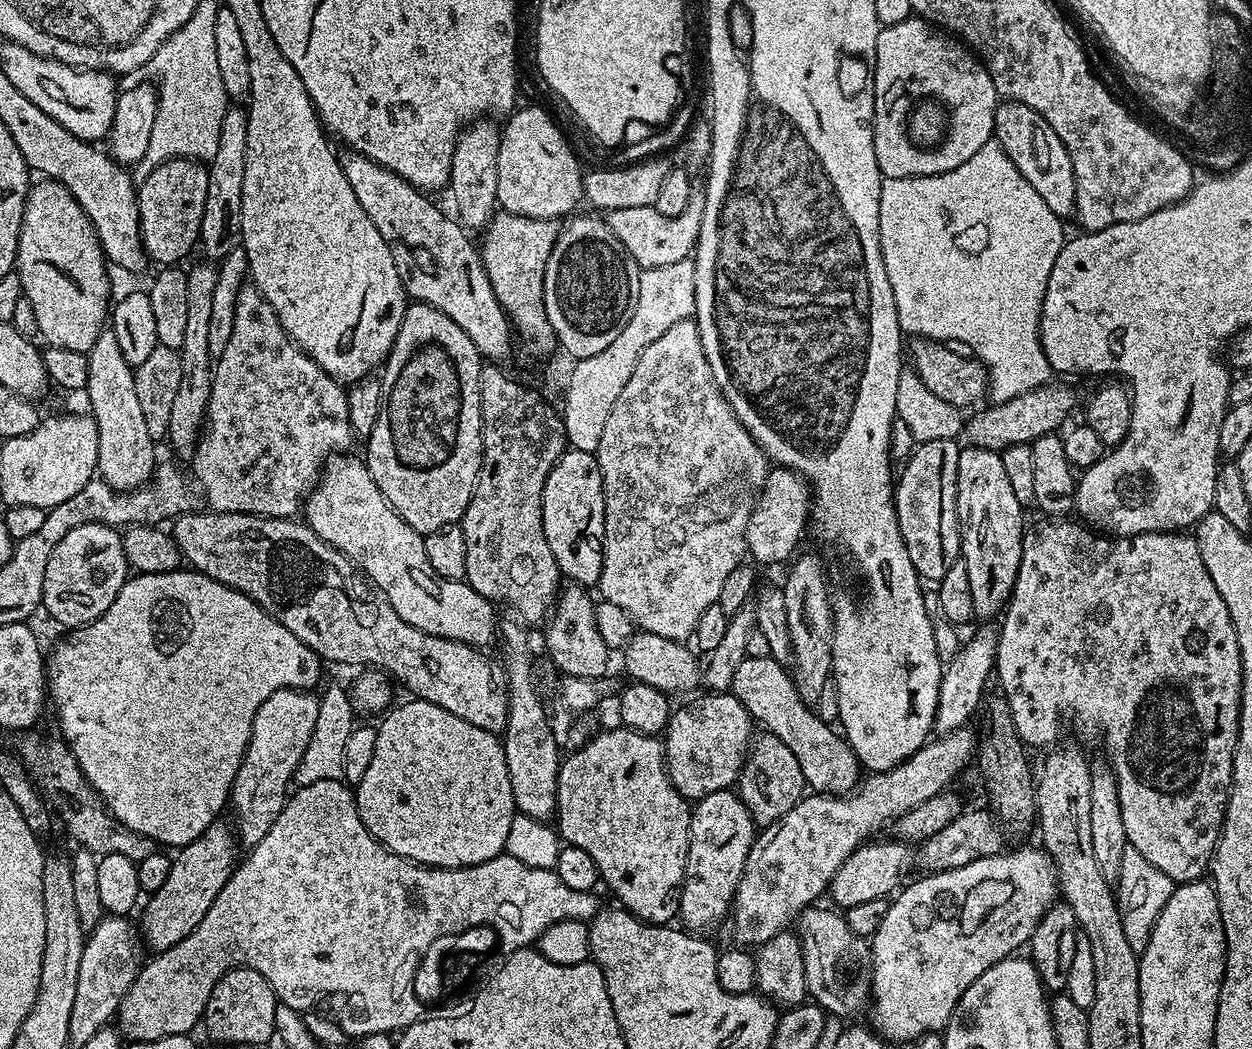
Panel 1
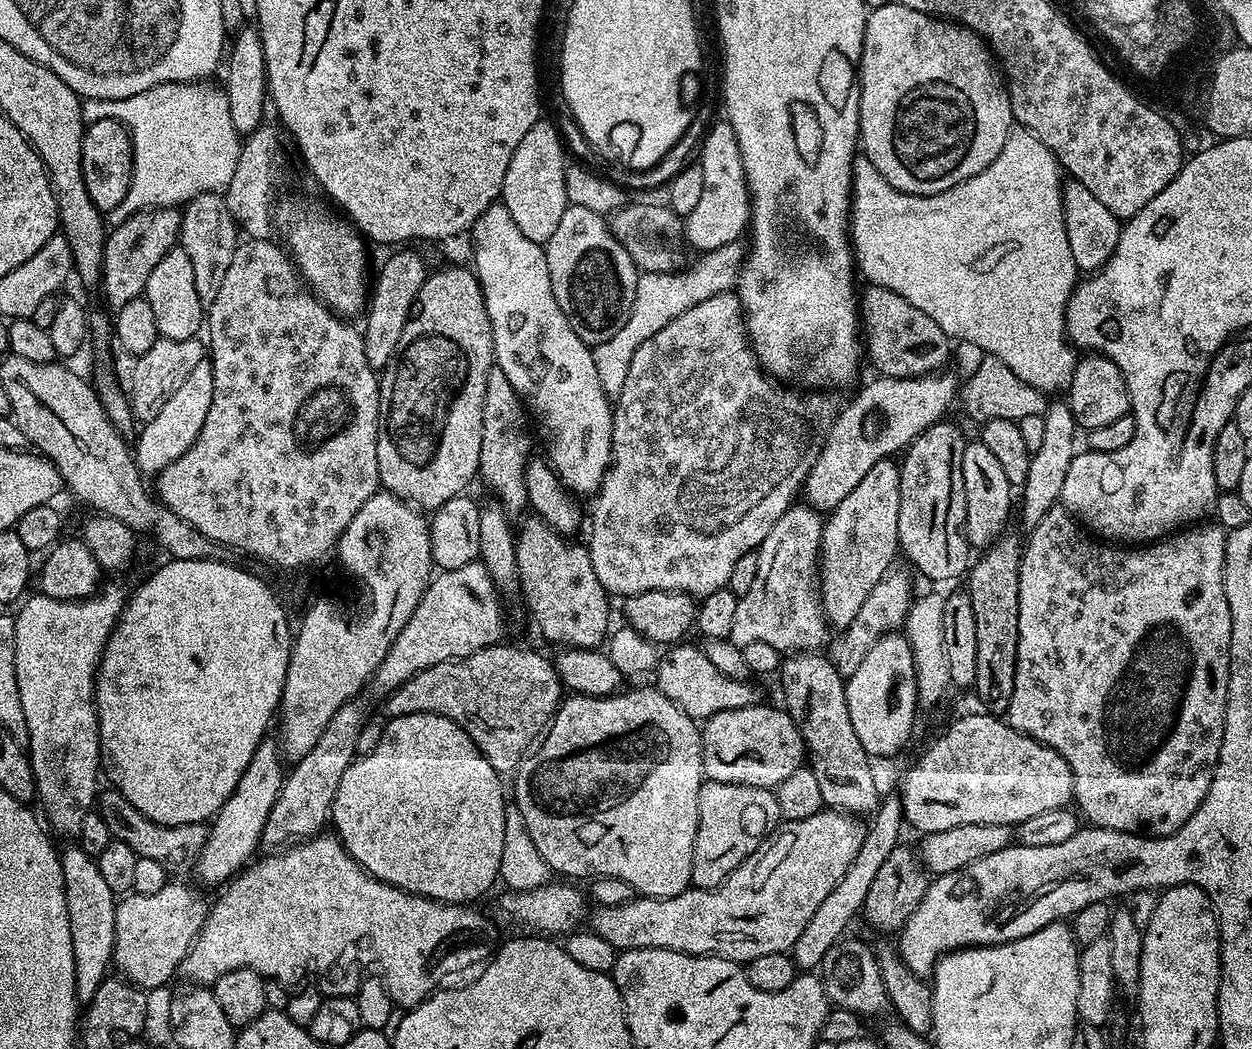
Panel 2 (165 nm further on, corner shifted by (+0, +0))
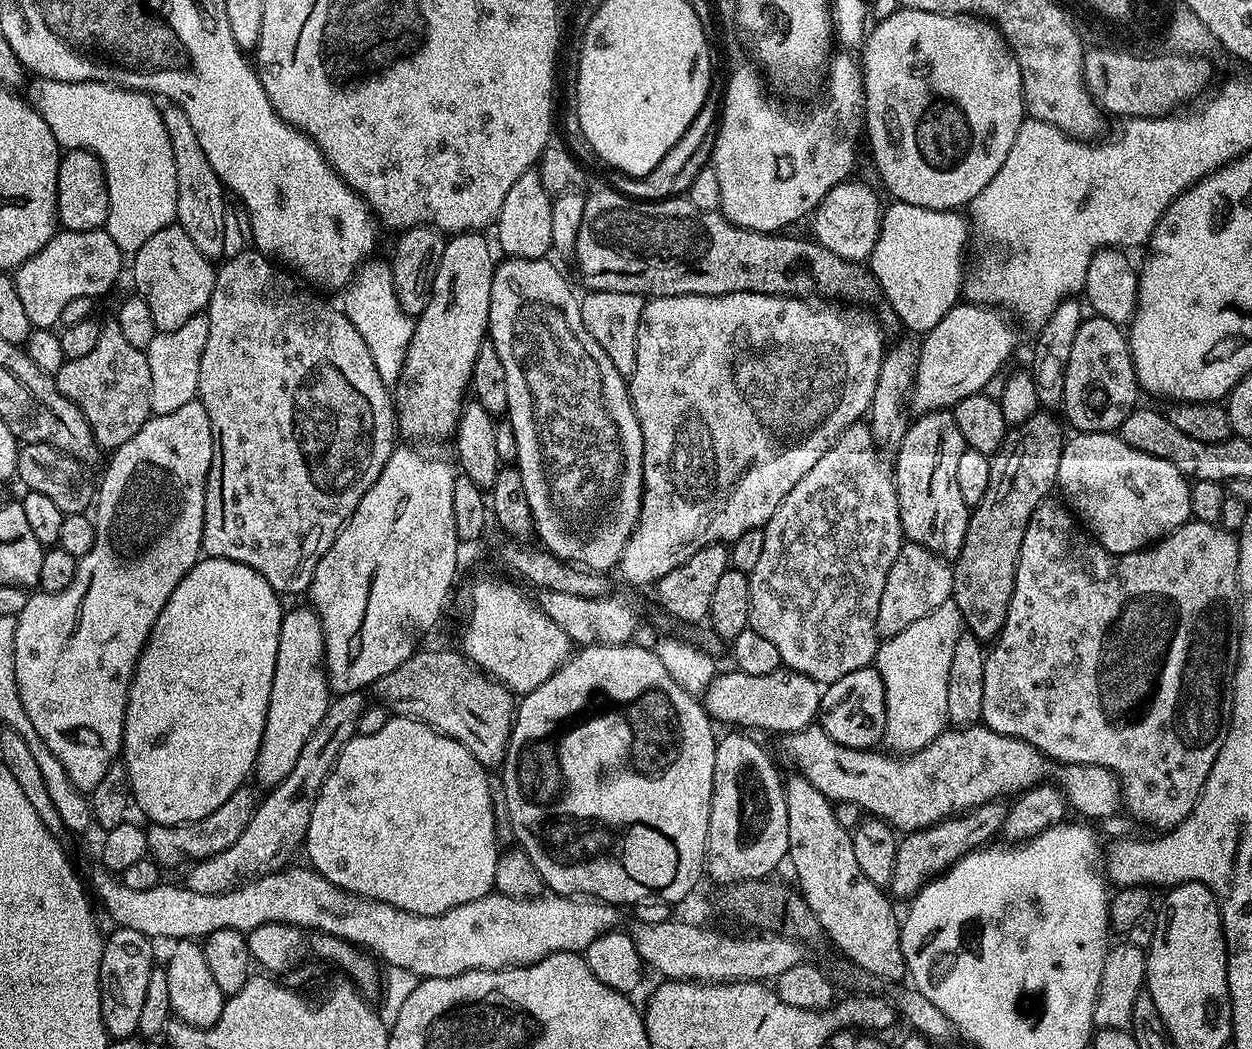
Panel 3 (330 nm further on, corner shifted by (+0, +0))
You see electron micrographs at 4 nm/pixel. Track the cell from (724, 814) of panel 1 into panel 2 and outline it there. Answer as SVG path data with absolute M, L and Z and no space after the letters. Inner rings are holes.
M705 779L704 783L700 785L700 797L698 798L698 830L694 838L692 884L697 888L719 888L720 883L747 856L757 852L761 844L777 831L781 820L780 807L776 801L775 791L759 788L758 786Z

